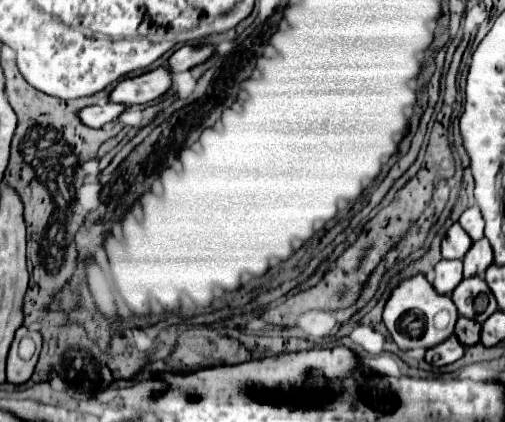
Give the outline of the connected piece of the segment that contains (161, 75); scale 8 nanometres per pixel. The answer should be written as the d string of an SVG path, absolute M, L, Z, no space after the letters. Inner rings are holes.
M158 67L134 79L124 79L110 93L110 101L136 105L162 97L172 87L172 73L168 67Z

